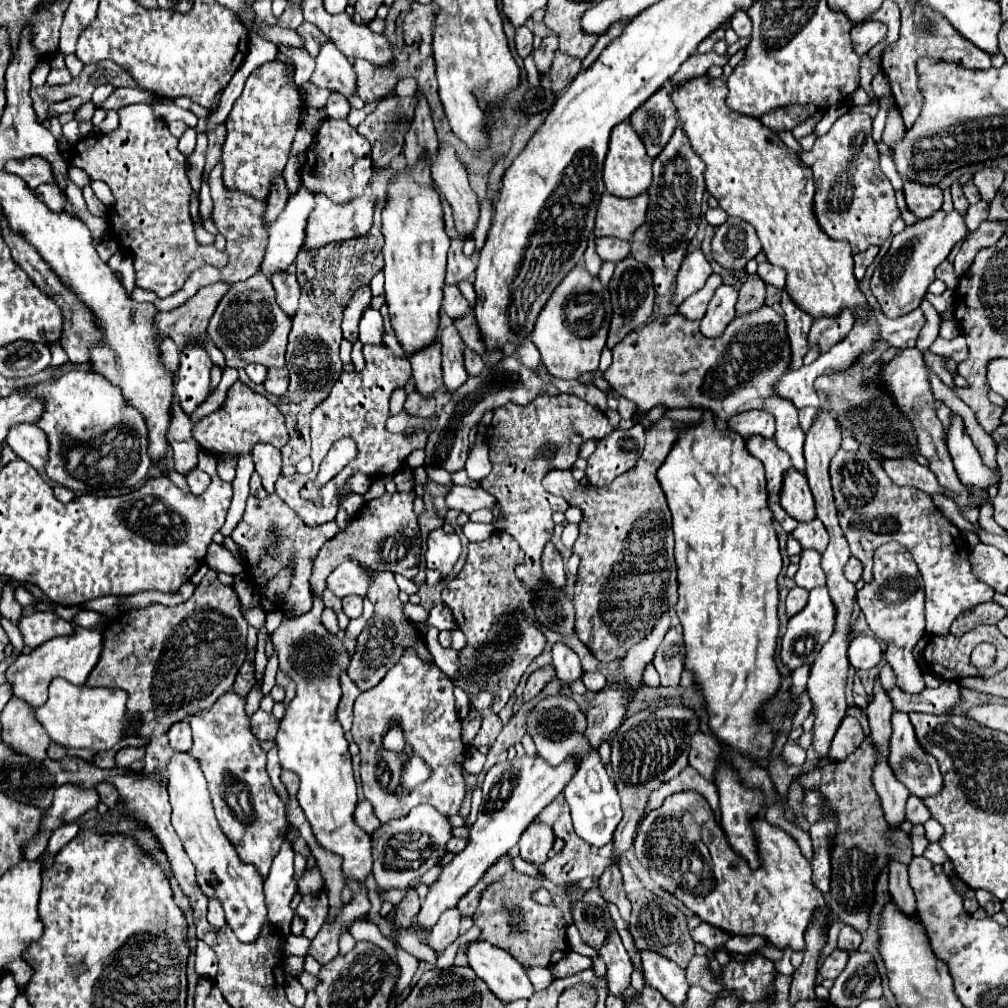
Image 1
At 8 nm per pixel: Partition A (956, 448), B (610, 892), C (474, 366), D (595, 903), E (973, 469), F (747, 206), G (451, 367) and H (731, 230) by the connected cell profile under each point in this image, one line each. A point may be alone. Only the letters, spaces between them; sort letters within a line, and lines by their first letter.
A E
B
C
D
F
G
H

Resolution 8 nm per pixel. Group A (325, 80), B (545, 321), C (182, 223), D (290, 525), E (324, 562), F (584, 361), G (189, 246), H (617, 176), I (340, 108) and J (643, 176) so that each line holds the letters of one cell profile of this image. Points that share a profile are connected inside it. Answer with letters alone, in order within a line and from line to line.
A
B F
C G
D
E
H J
I

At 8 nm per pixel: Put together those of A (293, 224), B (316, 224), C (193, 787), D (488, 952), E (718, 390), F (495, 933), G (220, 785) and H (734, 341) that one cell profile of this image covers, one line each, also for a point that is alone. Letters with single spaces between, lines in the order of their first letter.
A
B
C
D
E H
F
G

